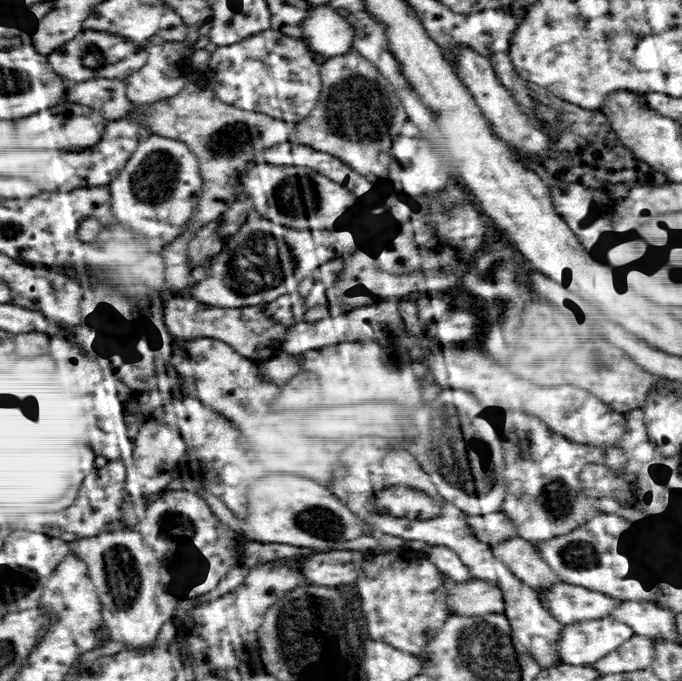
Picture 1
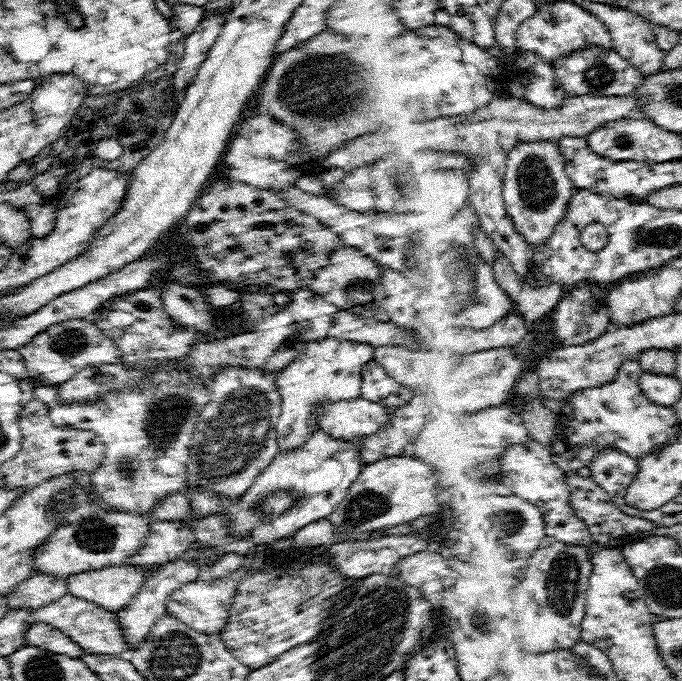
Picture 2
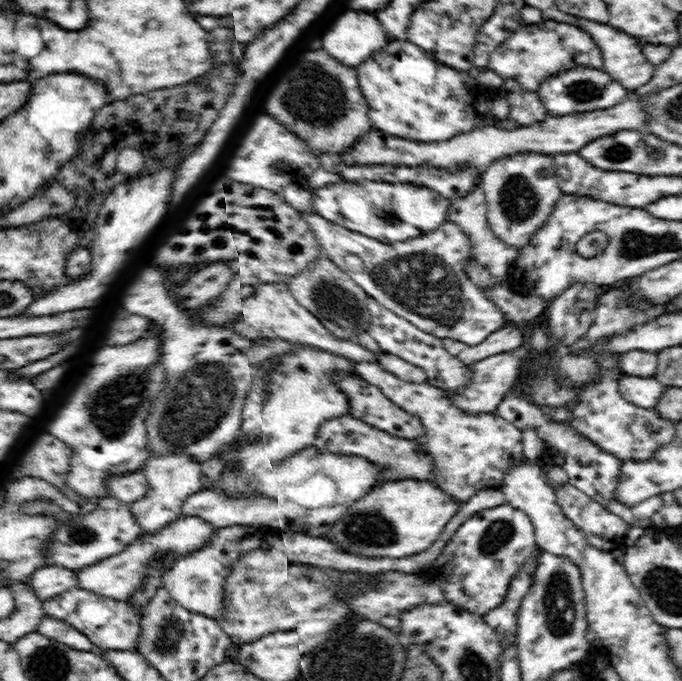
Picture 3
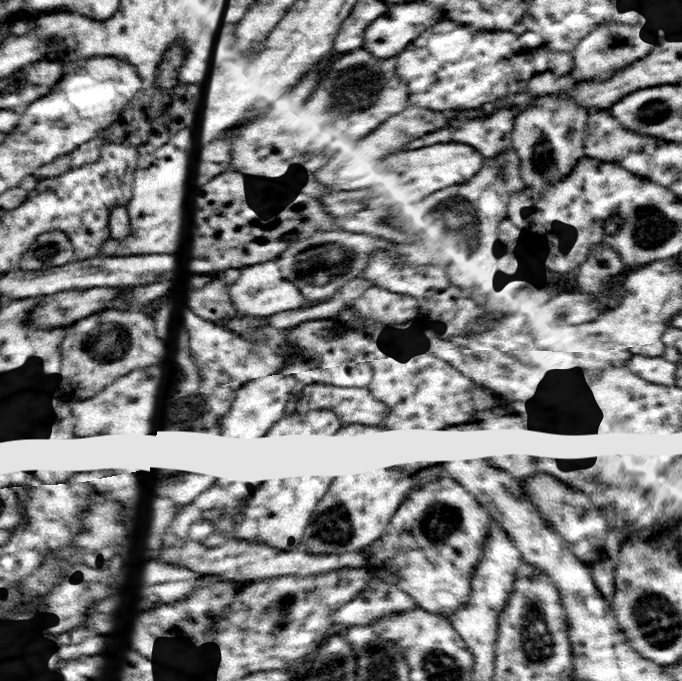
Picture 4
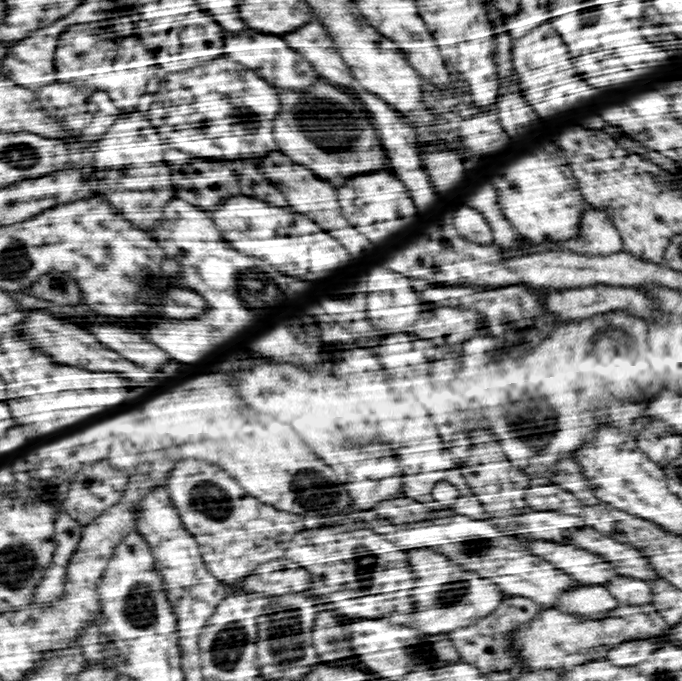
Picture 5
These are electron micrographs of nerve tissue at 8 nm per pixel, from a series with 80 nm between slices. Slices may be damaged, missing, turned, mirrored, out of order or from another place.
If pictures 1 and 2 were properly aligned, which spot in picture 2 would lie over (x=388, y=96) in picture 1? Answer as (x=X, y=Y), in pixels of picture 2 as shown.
(x=279, y=79)

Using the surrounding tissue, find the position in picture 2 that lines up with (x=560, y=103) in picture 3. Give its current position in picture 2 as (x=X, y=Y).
(x=576, y=90)

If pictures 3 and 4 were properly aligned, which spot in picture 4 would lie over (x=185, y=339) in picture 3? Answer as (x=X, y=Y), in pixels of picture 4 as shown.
(x=202, y=341)

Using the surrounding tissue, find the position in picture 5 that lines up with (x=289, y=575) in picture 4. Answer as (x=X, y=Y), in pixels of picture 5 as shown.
(x=364, y=531)

